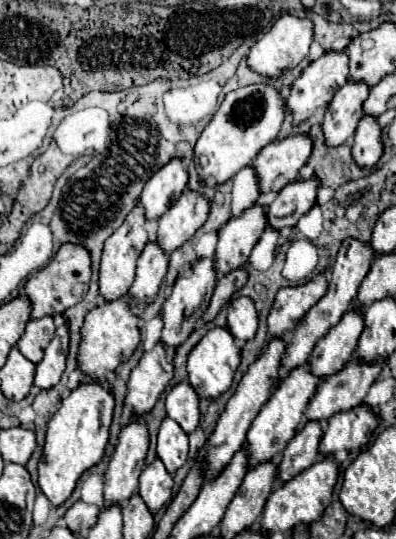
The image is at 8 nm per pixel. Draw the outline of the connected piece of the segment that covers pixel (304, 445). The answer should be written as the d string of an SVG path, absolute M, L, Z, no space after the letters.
M307 422L303 428L299 428L299 432L281 454L281 462L277 466L279 472L275 474L275 480L279 484L293 480L299 472L307 470L319 458L319 442L323 436L321 428L321 422Z

